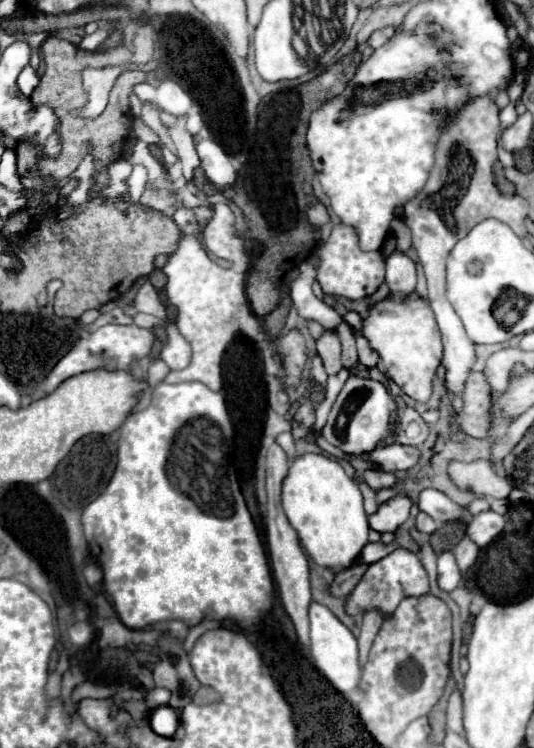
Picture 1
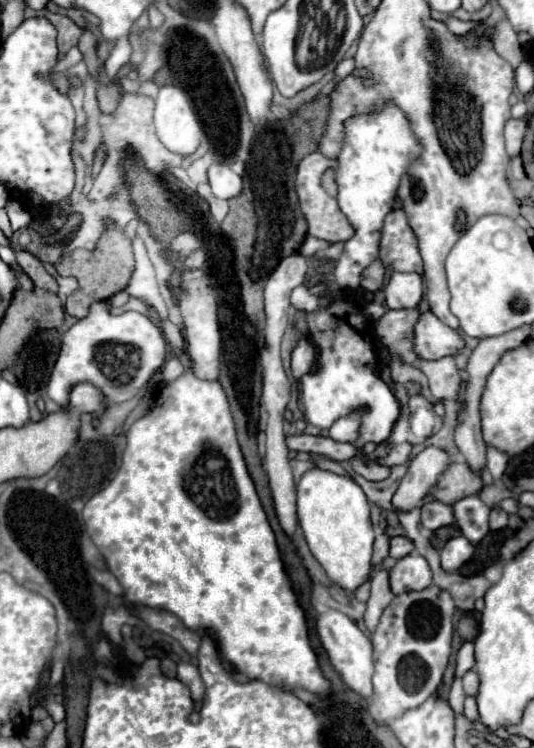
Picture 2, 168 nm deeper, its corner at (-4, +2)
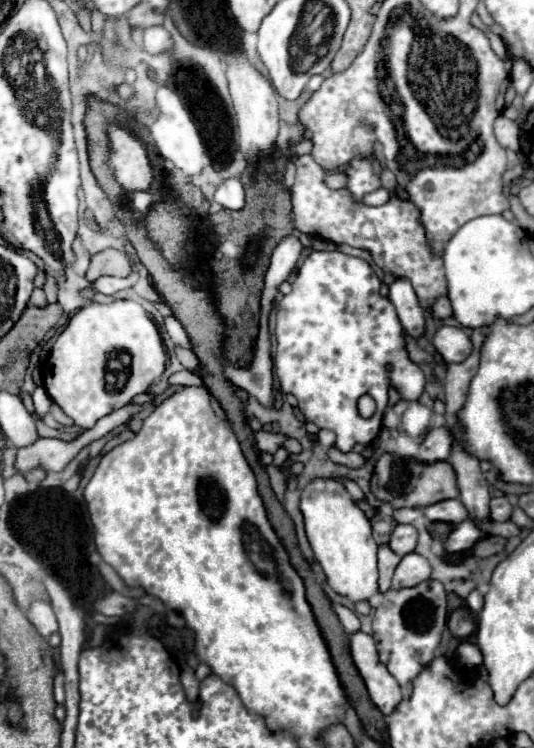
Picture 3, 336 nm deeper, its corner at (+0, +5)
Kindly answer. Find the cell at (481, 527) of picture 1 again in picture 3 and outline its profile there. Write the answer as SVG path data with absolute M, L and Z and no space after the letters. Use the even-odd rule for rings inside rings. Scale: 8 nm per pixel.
M505 496L501 498L493 498L491 500L491 512L489 512L489 518L495 520L495 522L507 522L509 516L511 516L511 504Z

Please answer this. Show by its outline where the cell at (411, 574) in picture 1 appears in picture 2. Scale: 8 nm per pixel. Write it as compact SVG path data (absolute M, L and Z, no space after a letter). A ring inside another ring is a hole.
M411 553L395 563L391 569L391 589L395 595L403 591L421 591L431 585L431 569L425 557Z

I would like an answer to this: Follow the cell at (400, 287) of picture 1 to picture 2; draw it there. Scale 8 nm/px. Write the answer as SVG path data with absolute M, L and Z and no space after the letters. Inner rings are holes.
M393 273L385 289L389 309L413 309L423 297L423 281L417 273Z

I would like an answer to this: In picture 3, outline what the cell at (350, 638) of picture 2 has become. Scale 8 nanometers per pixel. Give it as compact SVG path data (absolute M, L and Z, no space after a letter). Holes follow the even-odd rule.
M355 632L349 636L349 648L351 648L353 664L357 666L373 704L385 716L391 714L391 710L401 700L401 688L397 680L379 664L373 638L369 634Z

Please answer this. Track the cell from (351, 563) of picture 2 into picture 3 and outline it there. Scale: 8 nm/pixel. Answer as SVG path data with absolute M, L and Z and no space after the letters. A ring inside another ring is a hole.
M313 478L301 492L299 504L307 540L321 564L327 584L351 602L369 600L377 594L377 544L365 512L351 500L345 486L335 478Z

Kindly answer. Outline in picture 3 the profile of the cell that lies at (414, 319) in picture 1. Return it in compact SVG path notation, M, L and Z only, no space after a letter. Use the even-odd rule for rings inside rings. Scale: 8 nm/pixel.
M439 326L431 338L431 344L445 358L445 362L463 362L471 354L469 336L457 326Z

